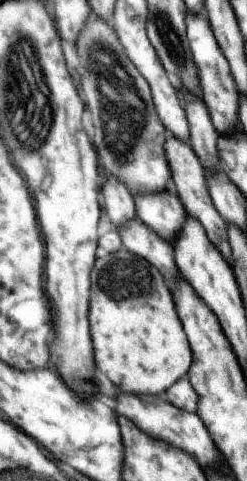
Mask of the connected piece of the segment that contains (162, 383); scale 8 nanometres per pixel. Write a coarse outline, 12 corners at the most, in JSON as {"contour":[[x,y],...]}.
{"contour":[[124,245],[92,267],[96,368],[162,396],[191,366],[160,271]]}

